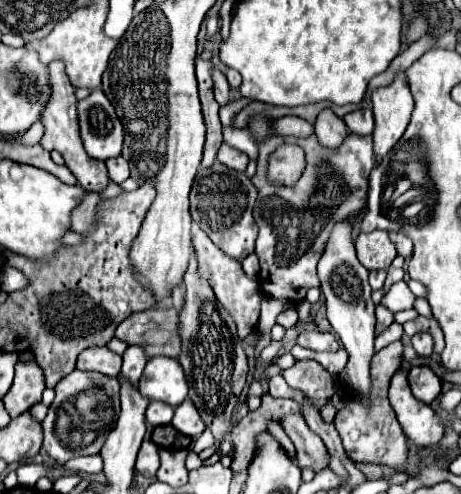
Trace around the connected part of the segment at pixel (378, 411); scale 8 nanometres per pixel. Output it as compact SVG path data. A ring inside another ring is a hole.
M392 342L380 352L374 354L370 364L370 380L372 388L368 392L368 400L362 396L352 396L346 400L346 406L336 414L336 430L342 438L344 450L350 460L354 462L372 462L372 464L388 464L394 470L406 470L408 466L408 444L406 436L396 420L396 414L388 402L388 384L390 378L402 368L402 342Z

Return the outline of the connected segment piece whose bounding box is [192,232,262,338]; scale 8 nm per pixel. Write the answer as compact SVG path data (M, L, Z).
M204 232L194 236L194 250L198 256L198 272L200 278L214 290L216 300L232 314L236 328L238 328L238 336L244 338L248 336L256 324L258 324L258 316L260 316L260 302L262 302L262 292L256 280L248 278L242 270L242 264L230 256L226 256Z

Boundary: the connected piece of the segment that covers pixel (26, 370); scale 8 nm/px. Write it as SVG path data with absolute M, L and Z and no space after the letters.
M36 360L28 362L18 362L16 364L16 374L14 374L14 384L8 390L8 394L2 398L8 414L12 418L20 416L26 412L30 406L38 404L42 400L44 392L44 376Z

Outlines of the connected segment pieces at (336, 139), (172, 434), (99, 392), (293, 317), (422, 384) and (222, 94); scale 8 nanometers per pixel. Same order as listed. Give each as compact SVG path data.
M322 110L316 118L316 138L324 148L338 148L348 136L348 128L342 118L338 118L332 110Z
M172 424L158 426L158 428L154 428L154 432L152 432L152 440L154 440L154 444L160 446L160 448L170 448L170 446L174 444L176 436L178 436L178 432L176 432L176 428L174 428Z
M74 370L68 376L64 376L56 388L56 398L48 408L48 416L42 422L44 428L44 450L48 452L48 456L64 466L68 460L78 458L78 456L92 456L98 454L108 432L114 428L116 424L116 416L120 414L120 382L118 378L108 378L100 372L82 372L82 370Z
M288 309L277 317L277 324L286 329L293 327L298 322L298 313L295 309Z
M416 366L416 368L410 368L408 372L408 382L410 382L410 388L412 388L412 394L426 402L426 404L432 404L440 390L442 390L442 382L440 378L434 374L432 368L428 366Z
M212 68L212 80L214 80L214 96L216 96L216 102L220 106L228 104L230 98L228 98L228 92L230 92L230 86L226 82L226 76L218 70L218 68Z

